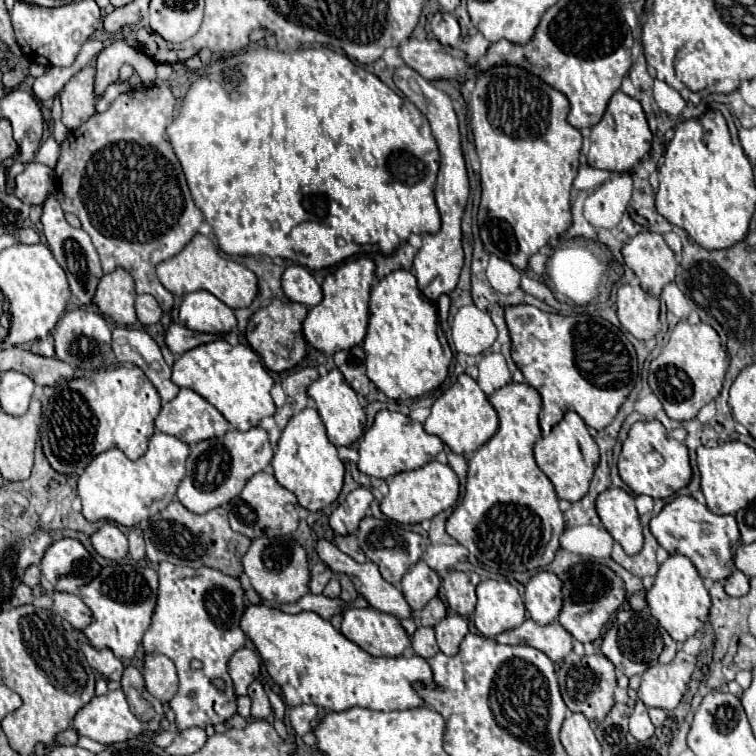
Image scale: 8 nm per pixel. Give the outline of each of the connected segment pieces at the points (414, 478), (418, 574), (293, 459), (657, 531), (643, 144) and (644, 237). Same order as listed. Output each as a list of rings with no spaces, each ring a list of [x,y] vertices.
[[[431,461],[415,471],[397,473],[389,479],[389,493],[381,501],[381,511],[403,525],[421,523],[423,519],[431,519],[437,513],[445,511],[447,507],[453,507],[459,497],[459,477],[449,465],[443,465],[439,461]]]
[[[419,559],[401,579],[401,593],[405,595],[411,609],[417,613],[427,605],[429,599],[437,595],[439,587],[439,575],[423,559]]]
[[[305,407],[301,413],[289,419],[277,443],[277,451],[273,455],[271,465],[275,469],[275,479],[285,489],[293,491],[299,499],[299,505],[305,507],[307,511],[319,511],[331,505],[343,487],[343,475],[345,475],[343,461],[337,457],[337,449],[327,439],[325,425],[317,409],[313,407]]]
[[[679,495],[673,501],[669,501],[659,515],[651,519],[651,533],[655,535],[657,543],[667,549],[671,555],[679,553],[689,557],[695,567],[699,569],[701,577],[723,581],[727,579],[733,569],[733,541],[739,541],[739,529],[733,515],[715,515],[707,509],[707,505],[695,501],[693,497]]]
[[[617,91],[605,109],[603,119],[591,127],[591,149],[587,153],[587,161],[597,167],[597,169],[607,169],[615,173],[625,173],[631,171],[645,153],[651,149],[653,135],[649,131],[643,107],[637,99],[625,95],[623,91]]]
[[[637,233],[623,245],[621,253],[627,267],[639,277],[641,289],[653,297],[659,297],[661,289],[675,279],[675,255],[659,233]]]

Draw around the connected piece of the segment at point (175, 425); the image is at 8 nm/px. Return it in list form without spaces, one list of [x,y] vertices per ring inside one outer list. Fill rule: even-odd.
[[[179,389],[179,395],[167,403],[163,403],[161,413],[155,419],[155,429],[167,435],[173,435],[185,443],[199,443],[203,439],[211,439],[211,437],[221,437],[223,433],[227,433],[229,423],[225,421],[225,417],[209,403],[205,401],[199,393],[195,393],[193,389]]]

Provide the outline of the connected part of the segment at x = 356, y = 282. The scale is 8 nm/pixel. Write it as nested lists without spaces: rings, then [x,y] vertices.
[[[369,257],[345,261],[323,281],[323,301],[309,309],[303,323],[303,333],[309,345],[333,355],[339,349],[351,349],[363,343],[369,319],[369,289],[373,283],[375,263]]]

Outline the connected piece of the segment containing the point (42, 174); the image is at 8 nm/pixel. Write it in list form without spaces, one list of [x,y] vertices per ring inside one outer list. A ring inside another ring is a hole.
[[[37,161],[27,165],[27,169],[21,175],[17,175],[15,181],[15,195],[27,205],[41,205],[47,193],[53,191],[53,171]]]

